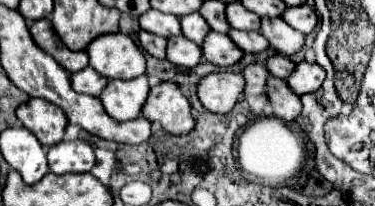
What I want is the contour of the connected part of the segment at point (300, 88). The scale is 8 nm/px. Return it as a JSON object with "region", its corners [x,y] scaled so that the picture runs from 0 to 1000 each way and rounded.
{"region":[[[803,296],[787,316],[787,345],[781,345],[776,383],[765,383],[765,413],[776,422],[776,442],[787,461],[813,461],[813,451],[845,442],[856,422],[861,383],[867,383],[867,345],[845,306]]]}

